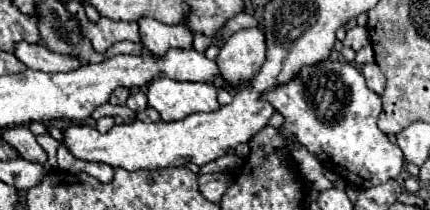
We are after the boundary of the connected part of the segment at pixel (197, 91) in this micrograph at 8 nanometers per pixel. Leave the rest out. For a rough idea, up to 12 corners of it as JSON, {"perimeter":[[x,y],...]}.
{"perimeter":[[167,76],[147,84],[163,122],[219,108],[217,88]]}

